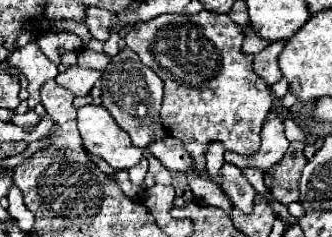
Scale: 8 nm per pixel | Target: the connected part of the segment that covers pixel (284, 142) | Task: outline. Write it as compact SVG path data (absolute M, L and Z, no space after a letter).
M271 116L265 124L263 124L263 138L261 138L261 148L253 154L253 156L241 156L241 154L233 154L233 152L225 152L225 160L235 164L237 168L261 168L263 172L267 168L271 168L273 164L277 164L283 154L287 152L289 140L285 138L285 126L283 126L283 118L279 116Z

